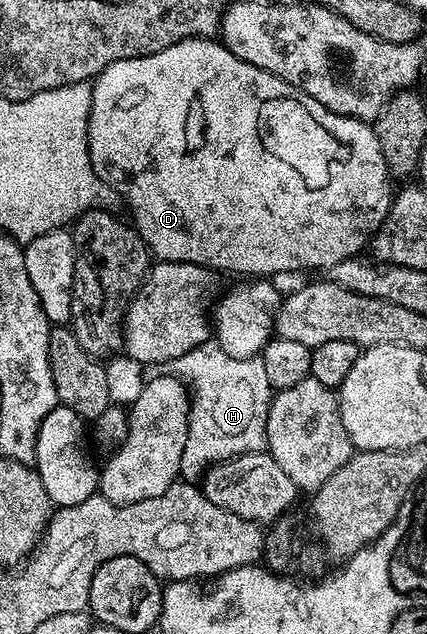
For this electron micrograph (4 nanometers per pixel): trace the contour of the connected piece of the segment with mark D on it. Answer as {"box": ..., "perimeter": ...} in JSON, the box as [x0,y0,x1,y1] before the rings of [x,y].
{"box":[88,42,394,278],"perimeter":[[[178,42],[166,46],[162,50],[158,50],[149,56],[142,58],[132,58],[123,60],[122,62],[114,62],[110,66],[106,66],[106,70],[102,70],[99,76],[95,77],[92,84],[92,103],[90,104],[90,118],[88,119],[88,153],[90,154],[90,162],[94,174],[98,174],[98,178],[102,178],[102,182],[106,182],[118,193],[125,205],[132,207],[131,223],[134,225],[136,233],[144,239],[144,245],[147,246],[149,253],[157,261],[165,260],[166,262],[186,262],[187,264],[201,264],[203,268],[211,268],[217,273],[237,272],[240,278],[276,278],[279,272],[300,272],[303,268],[321,268],[327,270],[352,257],[359,257],[360,252],[365,251],[366,245],[376,235],[376,231],[384,224],[384,219],[388,217],[388,212],[392,208],[392,197],[394,195],[393,177],[388,171],[388,163],[382,154],[382,146],[376,137],[375,127],[371,123],[355,120],[349,116],[338,114],[334,110],[330,110],[326,106],[322,106],[322,102],[318,102],[314,98],[310,98],[310,94],[301,92],[296,89],[293,84],[287,84],[282,78],[276,77],[266,69],[246,62],[242,58],[238,58],[229,48],[225,48],[221,44],[215,42]]]}

